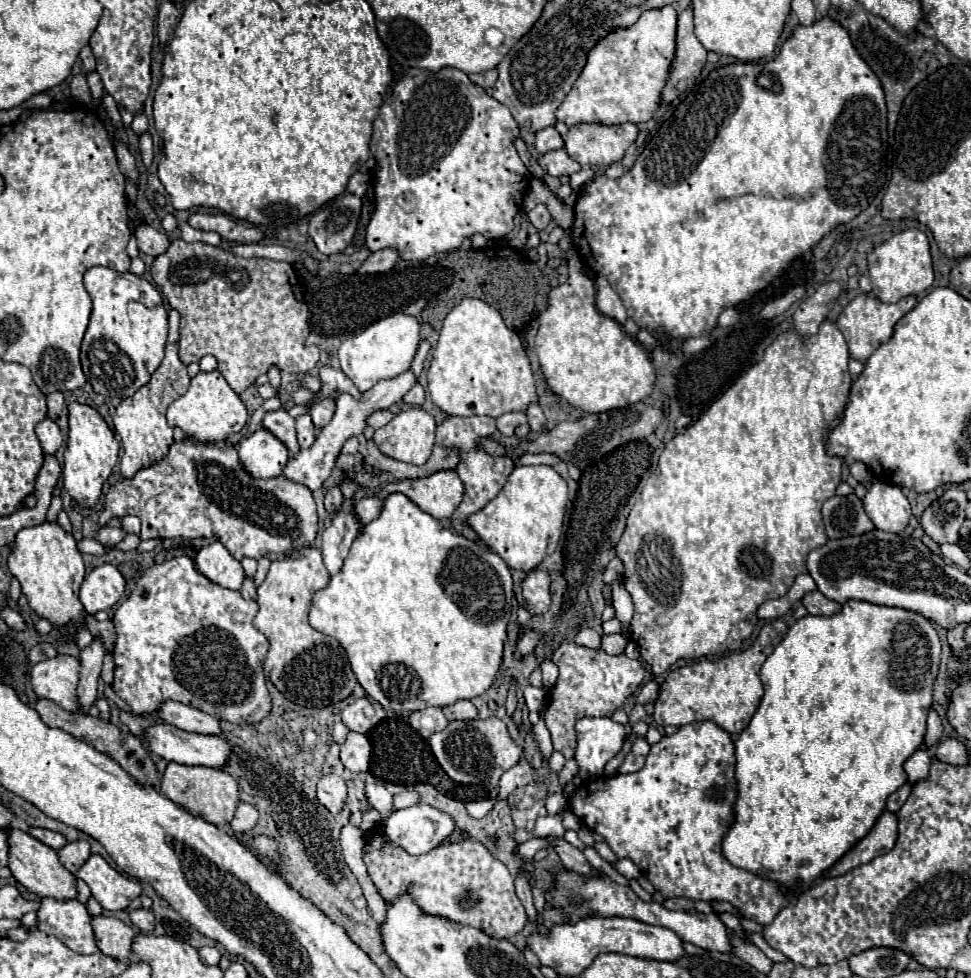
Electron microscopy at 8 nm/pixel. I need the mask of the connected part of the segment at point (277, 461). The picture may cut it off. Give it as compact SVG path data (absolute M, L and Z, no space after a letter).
M258 429L238 443L238 457L252 477L270 479L282 475L290 451L268 429Z

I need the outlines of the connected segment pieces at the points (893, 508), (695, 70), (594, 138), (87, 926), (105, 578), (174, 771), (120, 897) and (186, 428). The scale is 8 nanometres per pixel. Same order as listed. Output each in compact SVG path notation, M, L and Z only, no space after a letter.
M872 483L862 499L864 511L876 529L902 533L910 521L910 503L902 489L888 483Z
M684 9L678 15L678 31L676 31L676 57L670 67L668 81L662 89L660 101L670 103L676 99L690 83L694 83L706 65L706 49L694 35L692 25L692 9Z
M578 123L568 129L564 147L568 155L586 165L610 165L622 159L624 151L634 143L638 127L632 123L602 125L602 123Z
M42 899L38 909L38 929L56 935L76 953L92 955L98 951L92 929L92 915L86 911L86 905L76 899Z
M106 563L86 575L80 587L80 603L84 605L84 611L88 615L106 611L114 603L118 603L118 599L124 595L124 587L126 581L120 571L114 565Z
M168 763L164 777L162 777L162 793L172 799L176 805L180 805L184 811L188 811L194 817L202 817L204 821L228 829L236 805L238 805L238 783L222 769L212 767L190 767L180 763Z
M90 855L90 859L78 869L76 877L90 887L92 897L106 911L122 911L142 893L142 885L136 879L120 875L100 855Z
M218 371L212 373L198 373L186 391L186 395L178 397L168 407L168 425L180 427L190 437L198 441L222 441L232 433L238 433L248 423L248 411L242 399L228 387L224 377Z

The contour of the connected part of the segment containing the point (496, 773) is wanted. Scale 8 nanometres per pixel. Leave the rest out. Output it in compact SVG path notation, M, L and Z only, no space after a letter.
M498 717L476 719L470 723L450 721L450 725L444 731L434 733L430 737L430 747L440 767L452 781L474 783L482 787L496 787L502 773L514 767L524 753L524 749L512 741L506 723L500 721Z

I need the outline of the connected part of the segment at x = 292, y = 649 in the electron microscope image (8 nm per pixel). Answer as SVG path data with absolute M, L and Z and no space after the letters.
M316 547L294 549L284 561L274 561L264 583L258 587L256 603L260 607L254 627L270 641L270 651L264 661L264 673L274 687L290 701L304 707L326 707L350 697L356 677L346 669L348 657L334 637L314 631L308 625L308 609L312 595L326 587L330 579L324 567L322 553Z

